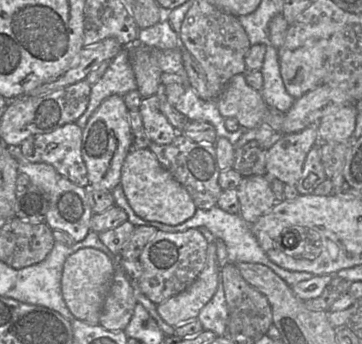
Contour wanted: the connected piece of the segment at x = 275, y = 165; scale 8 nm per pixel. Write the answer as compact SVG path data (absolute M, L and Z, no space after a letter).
M316 125L297 133L279 134L279 139L267 150L265 176L286 185L296 185L302 176L307 154L317 142Z

